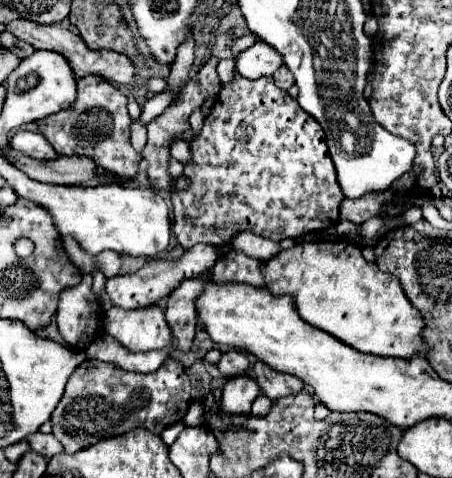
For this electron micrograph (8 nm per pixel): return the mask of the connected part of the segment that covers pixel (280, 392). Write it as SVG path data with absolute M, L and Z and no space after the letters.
M256 361L256 365L254 365L254 375L256 375L256 381L258 381L262 393L266 397L270 397L272 401L286 397L286 395L296 395L304 387L304 383L300 383L300 379L296 379L294 375L274 371L272 367L268 367L260 361Z

